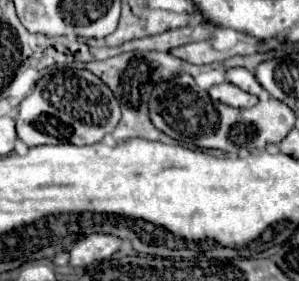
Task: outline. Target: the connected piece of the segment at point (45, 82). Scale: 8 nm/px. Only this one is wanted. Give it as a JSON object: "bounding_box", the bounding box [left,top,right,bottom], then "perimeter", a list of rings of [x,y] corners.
{"bounding_box":[16,69,120,147],"perimeter":[[[62,69],[42,77],[34,91],[18,105],[16,135],[28,147],[46,143],[92,145],[102,141],[106,133],[112,133],[118,121],[120,105],[96,75],[86,69]]]}

